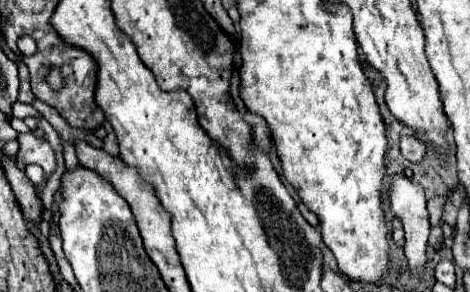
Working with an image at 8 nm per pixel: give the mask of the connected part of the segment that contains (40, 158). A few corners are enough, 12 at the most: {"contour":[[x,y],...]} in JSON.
{"contour":[[34,132],[18,134],[18,162],[56,170],[56,152]]}

